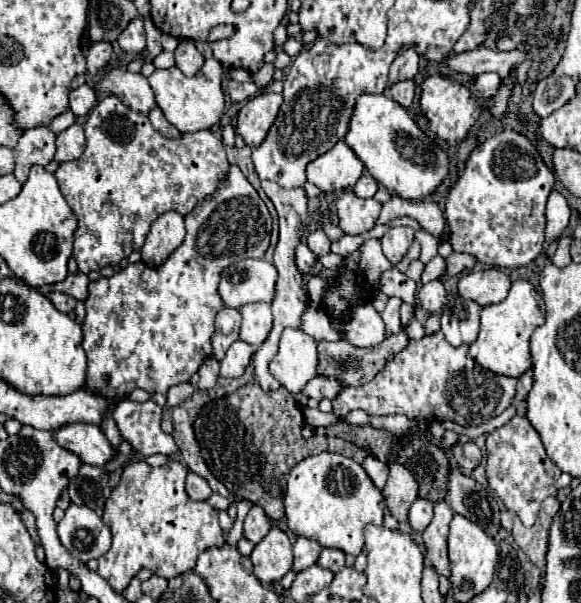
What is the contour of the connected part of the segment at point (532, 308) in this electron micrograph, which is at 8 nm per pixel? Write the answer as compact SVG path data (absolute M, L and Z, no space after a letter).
M518 279L512 283L512 289L504 301L482 309L480 335L470 345L470 357L492 373L520 377L530 369L530 335L542 323L544 323L542 297L538 295L532 283Z

